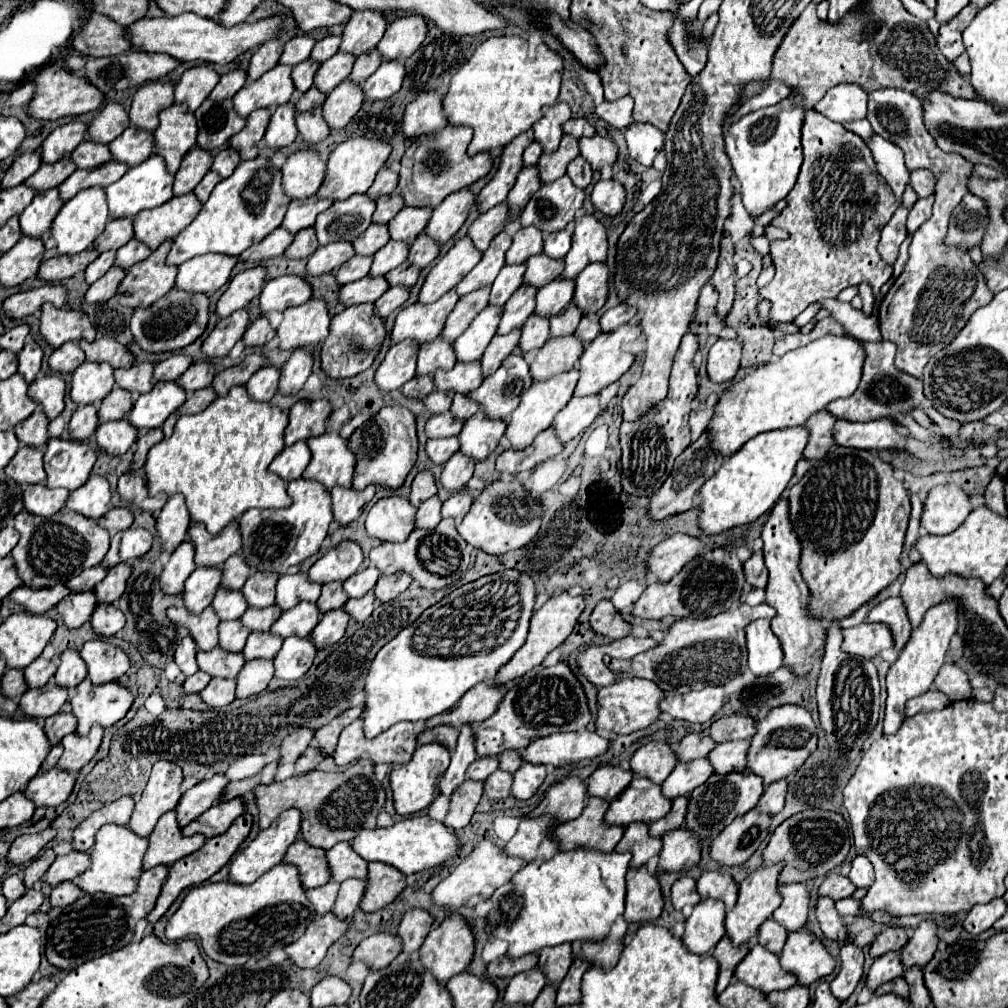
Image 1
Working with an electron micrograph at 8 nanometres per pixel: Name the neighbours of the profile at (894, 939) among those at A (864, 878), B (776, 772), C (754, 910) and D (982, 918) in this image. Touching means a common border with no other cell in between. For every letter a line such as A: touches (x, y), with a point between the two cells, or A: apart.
A: apart
B: apart
C: apart
D: apart

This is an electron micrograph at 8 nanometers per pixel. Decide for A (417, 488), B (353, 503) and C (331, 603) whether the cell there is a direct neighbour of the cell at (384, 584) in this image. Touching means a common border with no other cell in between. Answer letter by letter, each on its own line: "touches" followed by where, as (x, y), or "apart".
A: apart
B: apart
C: apart

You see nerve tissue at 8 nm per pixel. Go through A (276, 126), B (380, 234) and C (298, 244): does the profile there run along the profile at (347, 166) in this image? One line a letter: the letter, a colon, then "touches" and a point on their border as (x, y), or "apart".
A: apart
B: apart
C: apart

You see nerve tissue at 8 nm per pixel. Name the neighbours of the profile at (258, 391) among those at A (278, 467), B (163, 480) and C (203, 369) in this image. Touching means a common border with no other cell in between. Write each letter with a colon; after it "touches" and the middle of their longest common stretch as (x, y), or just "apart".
A: apart
B: touches (252, 398)
C: apart

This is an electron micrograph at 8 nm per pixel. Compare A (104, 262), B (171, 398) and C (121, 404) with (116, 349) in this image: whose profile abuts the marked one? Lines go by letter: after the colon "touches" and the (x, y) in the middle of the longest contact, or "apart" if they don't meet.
A: apart
B: apart
C: apart

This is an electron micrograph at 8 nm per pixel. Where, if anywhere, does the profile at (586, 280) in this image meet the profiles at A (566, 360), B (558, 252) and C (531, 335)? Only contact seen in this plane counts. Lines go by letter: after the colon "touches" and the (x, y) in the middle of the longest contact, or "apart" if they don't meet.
A: apart
B: apart
C: apart

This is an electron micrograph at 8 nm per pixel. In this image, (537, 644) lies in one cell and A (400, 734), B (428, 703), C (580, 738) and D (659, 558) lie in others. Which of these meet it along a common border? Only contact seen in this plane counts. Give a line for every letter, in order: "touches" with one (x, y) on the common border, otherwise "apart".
A: apart
B: touches (518, 648)
C: apart
D: apart

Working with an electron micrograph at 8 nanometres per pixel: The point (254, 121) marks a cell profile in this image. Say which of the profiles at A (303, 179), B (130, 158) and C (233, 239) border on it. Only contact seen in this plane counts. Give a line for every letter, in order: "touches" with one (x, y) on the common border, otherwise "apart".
A: apart
B: apart
C: touches (249, 159)

